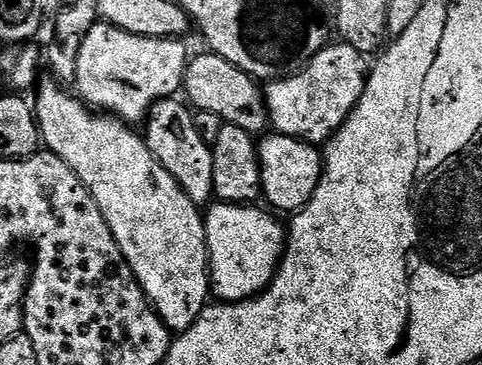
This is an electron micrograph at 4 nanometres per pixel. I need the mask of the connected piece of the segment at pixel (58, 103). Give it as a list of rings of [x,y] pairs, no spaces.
[[[49,82],[43,85],[42,92],[38,95],[38,103],[36,102],[38,133],[45,150],[51,151],[56,157],[63,159],[76,173],[76,177],[80,177],[80,181],[86,186],[88,193],[96,201],[96,205],[100,209],[100,213],[104,217],[108,229],[112,229],[112,237],[116,241],[116,245],[120,245],[120,253],[124,253],[124,257],[128,261],[128,265],[132,269],[132,273],[136,277],[140,289],[144,289],[146,299],[154,307],[155,313],[162,318],[167,329],[171,333],[187,331],[202,316],[202,310],[208,306],[208,300],[212,295],[210,285],[210,254],[206,252],[206,224],[199,204],[193,203],[188,197],[188,193],[184,193],[184,189],[180,189],[180,185],[172,177],[172,173],[168,173],[168,169],[164,169],[164,165],[160,165],[158,158],[148,149],[145,138],[139,132],[137,135],[134,132],[137,130],[131,124],[124,123],[121,119],[109,113],[99,113],[97,110],[87,107],[81,98],[75,97],[73,94],[70,96],[66,92],[69,90],[63,89],[57,82]]]

